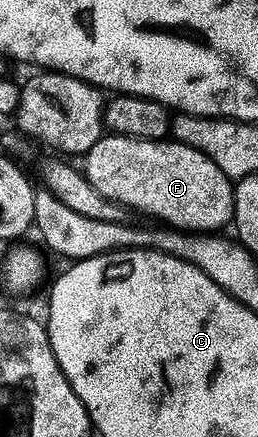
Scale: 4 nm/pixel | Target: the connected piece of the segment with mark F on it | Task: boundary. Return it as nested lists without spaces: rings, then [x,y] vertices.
[[[123,134],[103,136],[84,159],[83,173],[104,198],[124,206],[126,211],[138,210],[149,218],[158,218],[161,221],[158,223],[176,231],[196,232],[198,235],[223,231],[221,229],[235,218],[237,199],[234,183],[214,164],[206,151],[204,154],[193,146],[173,141],[148,142],[143,138],[125,138]]]

